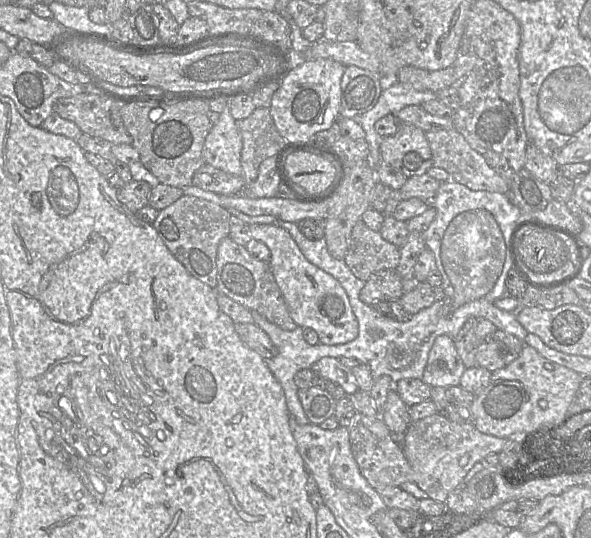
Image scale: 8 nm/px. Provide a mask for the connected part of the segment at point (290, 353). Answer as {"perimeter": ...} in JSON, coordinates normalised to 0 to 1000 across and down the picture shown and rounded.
{"perimeter":[[[765,335],[746,340],[728,379],[738,388],[738,401],[716,439],[721,461],[731,467],[736,480],[750,552],[699,584],[685,599],[646,587],[629,569],[609,558],[607,546],[619,522],[601,515],[582,483],[558,474],[548,441],[523,446],[497,413],[474,411],[460,400],[423,401],[394,387],[384,388],[391,401],[418,418],[470,416],[486,428],[521,485],[572,520],[589,548],[606,599],[606,625],[589,638],[525,641],[513,628],[513,610],[504,606],[497,613],[481,613],[437,580],[425,578],[430,600],[453,621],[470,651],[467,662],[448,671],[474,712],[489,768],[504,788],[516,790],[525,784],[504,740],[506,723],[499,716],[497,701],[511,686],[526,686],[528,678],[547,664],[601,665],[626,684],[633,704],[655,697],[668,714],[684,703],[712,704],[736,630],[745,623],[758,623],[768,632],[794,591],[821,591],[841,612],[887,634],[893,619],[876,599],[871,582],[848,576],[836,567],[838,558],[854,548],[854,519],[863,502],[863,437],[871,414],[887,407],[880,388],[863,374],[860,362],[819,353],[802,355]]]}

